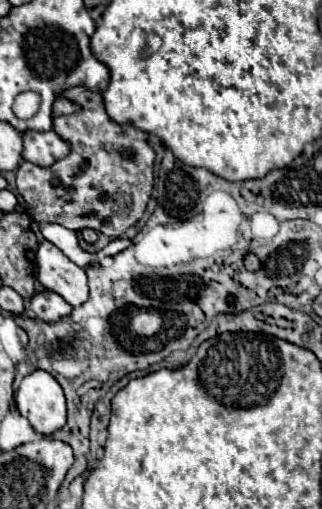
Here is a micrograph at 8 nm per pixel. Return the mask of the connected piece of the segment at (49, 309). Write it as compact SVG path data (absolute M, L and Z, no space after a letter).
M45 290L45 292L41 292L41 294L35 294L35 296L31 298L31 312L33 312L39 320L43 320L43 322L47 322L47 324L59 322L63 316L69 316L71 310L73 310L73 308L71 308L59 294L49 292L49 290Z

